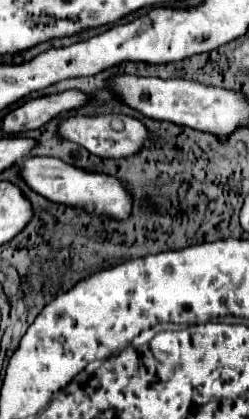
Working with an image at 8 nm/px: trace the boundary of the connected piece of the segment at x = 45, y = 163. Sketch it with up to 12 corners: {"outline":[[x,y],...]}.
{"outline":[[23,158],[37,194],[125,218],[131,196],[111,176],[59,158]]}

